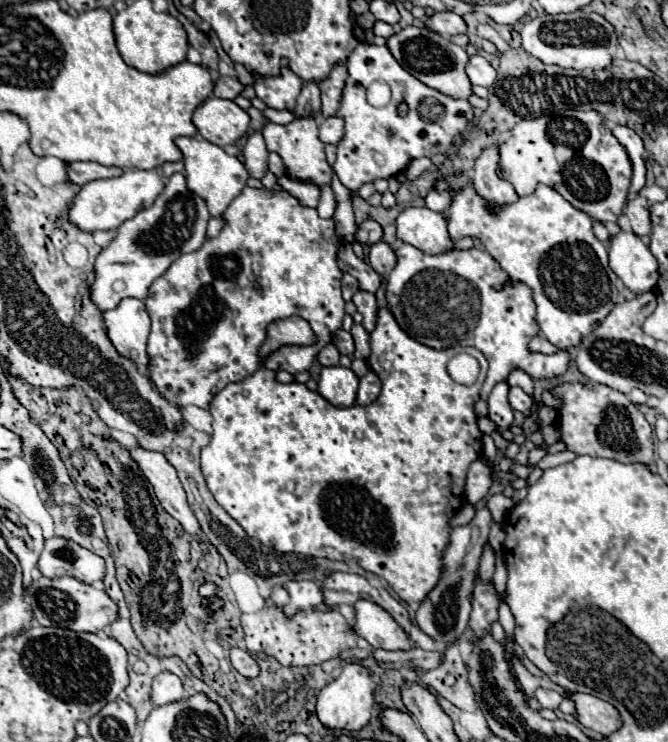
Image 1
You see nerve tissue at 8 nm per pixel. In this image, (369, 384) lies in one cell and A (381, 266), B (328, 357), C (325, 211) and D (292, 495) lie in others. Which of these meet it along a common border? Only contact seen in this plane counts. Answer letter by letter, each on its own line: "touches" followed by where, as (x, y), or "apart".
A: apart
B: apart
C: apart
D: touches (379, 390)

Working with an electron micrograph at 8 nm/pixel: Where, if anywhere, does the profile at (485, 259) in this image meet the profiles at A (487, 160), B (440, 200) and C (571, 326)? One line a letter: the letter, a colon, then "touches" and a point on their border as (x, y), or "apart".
A: apart
B: apart
C: touches (533, 301)

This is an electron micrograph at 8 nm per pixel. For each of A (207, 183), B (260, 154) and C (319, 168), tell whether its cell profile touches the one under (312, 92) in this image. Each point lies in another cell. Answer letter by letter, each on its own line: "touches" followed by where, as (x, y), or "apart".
A: apart
B: apart
C: touches (310, 115)

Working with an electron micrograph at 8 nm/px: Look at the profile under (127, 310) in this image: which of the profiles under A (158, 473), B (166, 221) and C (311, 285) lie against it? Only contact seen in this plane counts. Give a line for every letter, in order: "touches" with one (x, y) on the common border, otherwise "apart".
A: apart
B: touches (121, 300)
C: touches (147, 336)

